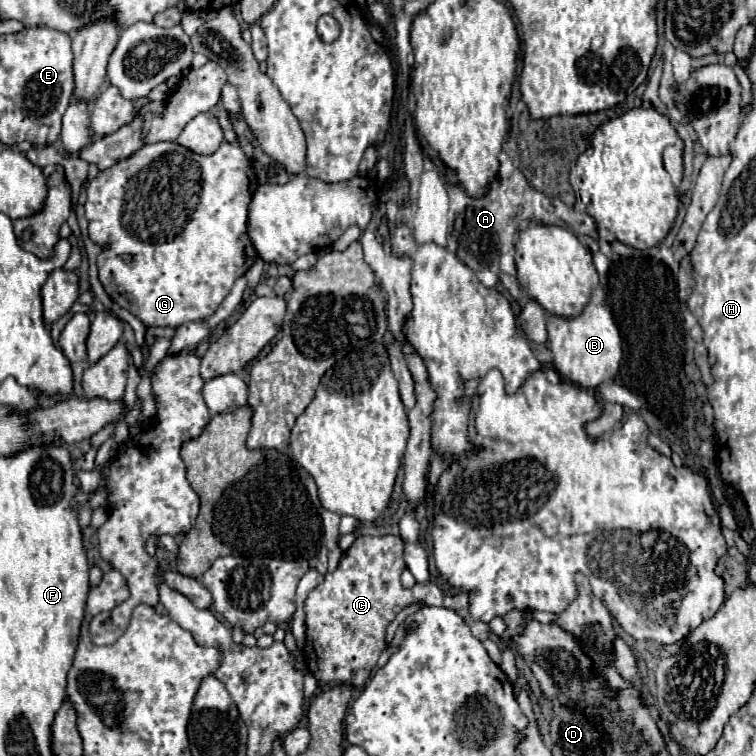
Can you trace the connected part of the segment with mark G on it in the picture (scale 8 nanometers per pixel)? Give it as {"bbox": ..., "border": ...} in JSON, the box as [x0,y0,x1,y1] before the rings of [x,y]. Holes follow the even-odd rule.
{"bbox":[86,142,258,328],"border":[[[156,142],[156,144],[148,144],[142,146],[138,152],[134,152],[130,158],[120,160],[116,166],[98,172],[98,176],[88,184],[88,198],[86,198],[86,218],[88,218],[88,236],[96,242],[96,244],[110,244],[108,250],[98,254],[96,266],[100,272],[100,282],[104,286],[104,290],[108,292],[108,296],[122,308],[128,308],[134,316],[138,316],[144,326],[172,326],[178,328],[184,322],[194,322],[194,320],[204,320],[208,316],[212,316],[216,312],[216,308],[222,304],[222,300],[228,296],[230,288],[234,286],[234,282],[246,274],[246,270],[256,262],[258,254],[250,242],[248,236],[248,206],[250,200],[254,196],[254,190],[258,188],[258,180],[252,168],[252,160],[242,152],[242,148],[238,144],[230,144],[230,142],[222,142],[220,148],[214,154],[208,156],[200,156],[176,142]],[[122,254],[132,254],[132,264],[126,264],[122,260]]]}

